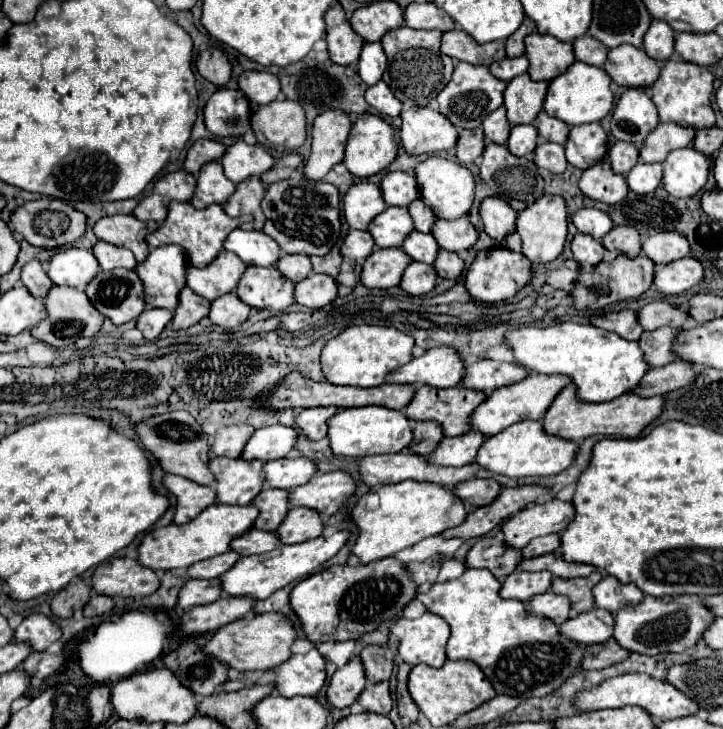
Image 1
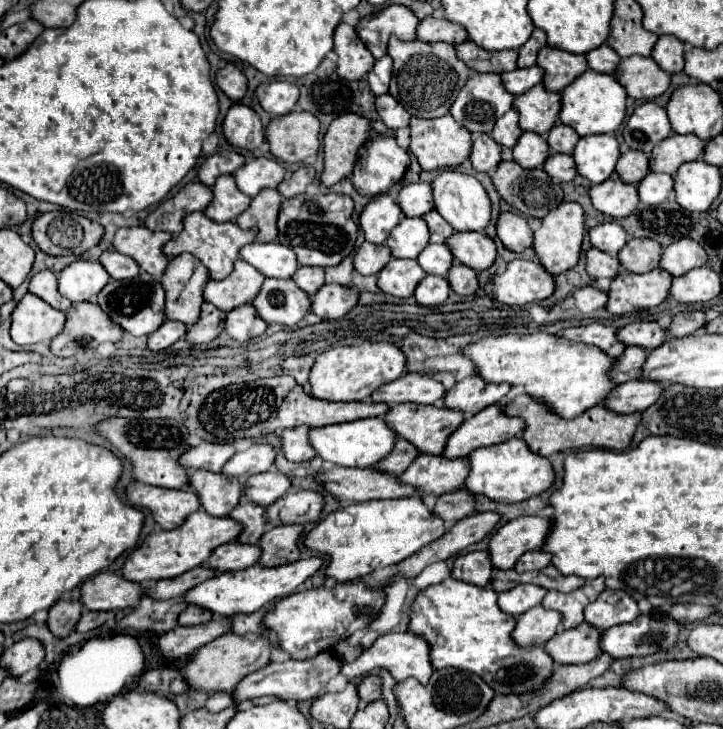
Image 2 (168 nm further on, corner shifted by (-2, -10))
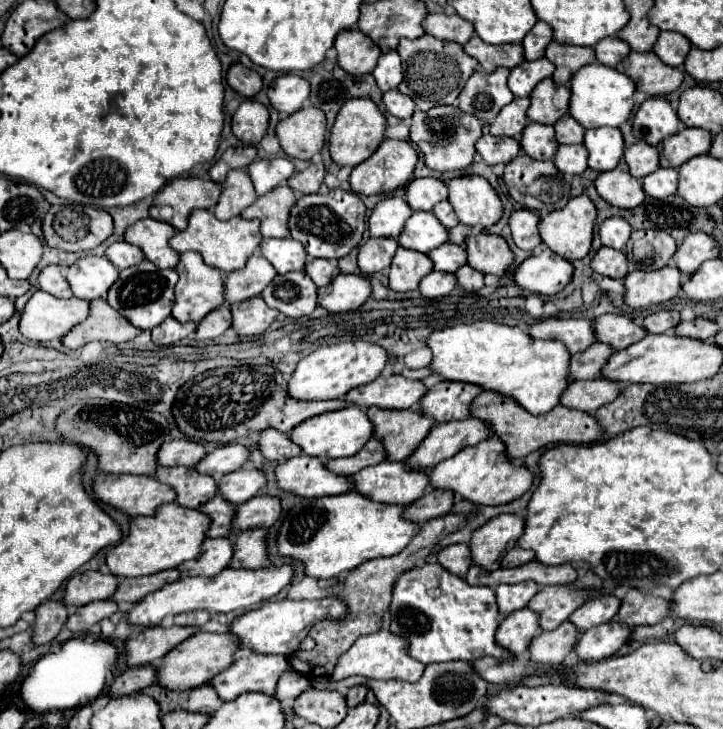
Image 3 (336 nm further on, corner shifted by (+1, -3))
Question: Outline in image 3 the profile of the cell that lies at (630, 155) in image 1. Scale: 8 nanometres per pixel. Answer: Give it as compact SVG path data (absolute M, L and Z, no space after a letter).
M643 141L633 143L625 149L625 163L629 165L629 173L635 179L643 179L645 175L653 173L659 167L659 153L657 147L647 145Z

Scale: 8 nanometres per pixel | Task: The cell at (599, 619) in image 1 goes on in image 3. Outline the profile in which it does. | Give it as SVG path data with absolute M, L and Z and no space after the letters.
M571 621L561 623L553 631L541 631L539 635L533 637L529 645L531 661L537 661L541 665L563 663L569 657L569 653L573 653L577 641L579 641L579 629Z

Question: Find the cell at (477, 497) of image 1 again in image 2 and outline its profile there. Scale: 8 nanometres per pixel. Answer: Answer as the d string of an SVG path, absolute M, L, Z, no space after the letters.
M458 488L448 494L442 494L442 498L436 500L436 506L432 512L434 512L434 516L442 518L446 524L454 524L454 522L474 514L474 500L470 494L466 494L466 490Z

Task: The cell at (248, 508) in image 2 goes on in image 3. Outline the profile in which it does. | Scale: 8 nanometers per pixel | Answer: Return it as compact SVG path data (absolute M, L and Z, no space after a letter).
M215 495L209 503L201 507L201 511L211 515L211 529L207 533L209 537L229 537L231 535L237 505L227 503L227 499L223 499L221 495Z

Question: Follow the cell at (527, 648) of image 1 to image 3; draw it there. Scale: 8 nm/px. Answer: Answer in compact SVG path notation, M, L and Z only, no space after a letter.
M425 563L423 567L415 567L403 575L399 575L393 587L393 601L391 601L391 633L409 641L409 655L417 661L441 663L441 661L475 661L485 655L495 657L499 661L515 659L507 649L497 645L495 633L499 629L499 611L495 603L495 591L491 587L475 587L463 581L457 575L451 575L447 569L439 567L437 563Z

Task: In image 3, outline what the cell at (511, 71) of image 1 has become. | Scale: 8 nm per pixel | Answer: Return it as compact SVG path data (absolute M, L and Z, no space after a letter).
M537 59L537 61L523 61L519 67L513 67L509 73L509 87L515 97L529 97L533 87L545 79L551 77L555 65L549 59Z

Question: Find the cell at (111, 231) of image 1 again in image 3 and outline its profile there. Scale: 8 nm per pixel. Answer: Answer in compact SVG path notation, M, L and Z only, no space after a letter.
M147 217L133 223L125 231L125 241L131 245L137 245L145 253L145 259L155 263L155 267L175 269L179 261L179 253L169 247L169 239L173 235L175 235L175 229L169 223Z

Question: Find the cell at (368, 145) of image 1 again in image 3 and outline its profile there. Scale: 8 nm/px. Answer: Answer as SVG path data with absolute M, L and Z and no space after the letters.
M383 139L381 147L363 163L353 167L351 171L351 189L357 195L389 195L391 191L409 183L413 169L417 165L417 151L407 141Z

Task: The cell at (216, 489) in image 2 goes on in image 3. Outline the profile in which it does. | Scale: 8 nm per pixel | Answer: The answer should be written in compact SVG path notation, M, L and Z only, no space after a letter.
M183 465L177 467L159 467L157 479L171 485L177 491L177 503L189 509L199 509L211 501L217 493L217 483L211 475L201 475L195 469Z

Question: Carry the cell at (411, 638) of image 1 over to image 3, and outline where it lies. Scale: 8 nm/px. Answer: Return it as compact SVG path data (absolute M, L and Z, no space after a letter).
M379 629L377 633L359 637L351 645L351 649L341 655L331 677L345 679L349 675L363 675L369 679L403 679L403 681L415 683L423 675L423 671L425 671L425 665L407 655L407 643L403 643L403 639L399 639L399 635L391 635L391 631Z

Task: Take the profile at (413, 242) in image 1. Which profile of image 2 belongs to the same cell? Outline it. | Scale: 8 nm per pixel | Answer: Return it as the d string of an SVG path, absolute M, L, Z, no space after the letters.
M430 244L422 254L418 256L418 262L426 274L438 274L438 276L448 276L454 256L444 244Z

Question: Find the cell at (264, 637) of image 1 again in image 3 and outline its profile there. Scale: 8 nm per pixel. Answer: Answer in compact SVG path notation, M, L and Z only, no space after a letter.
M199 631L193 637L185 639L185 643L179 643L173 651L169 651L163 659L163 667L159 667L159 685L175 691L187 691L193 687L201 687L209 683L215 675L223 673L227 667L231 667L233 655L241 649L241 643L235 635L227 633L205 633Z

